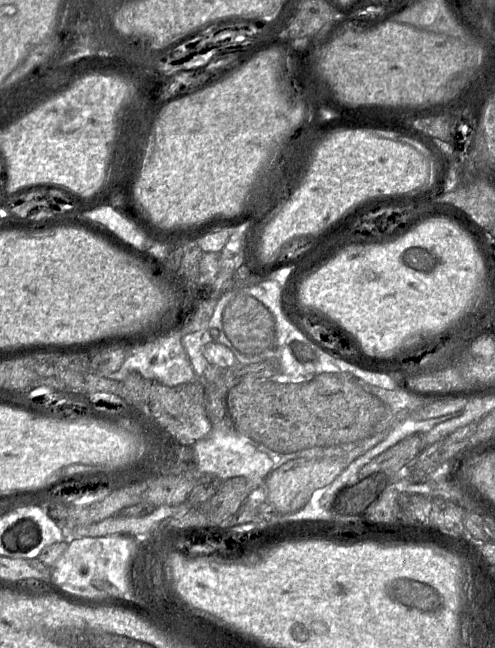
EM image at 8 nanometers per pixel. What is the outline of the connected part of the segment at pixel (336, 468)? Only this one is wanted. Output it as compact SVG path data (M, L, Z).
M296 458L271 471L265 482L265 497L280 513L295 513L301 510L315 491L329 485L344 471L344 462L334 459Z

